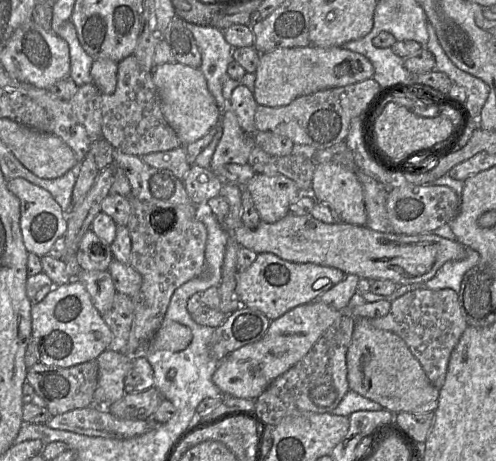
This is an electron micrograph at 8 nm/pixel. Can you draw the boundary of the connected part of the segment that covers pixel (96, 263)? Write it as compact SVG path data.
M89 229L80 242L77 259L81 270L106 271L113 255L110 246Z

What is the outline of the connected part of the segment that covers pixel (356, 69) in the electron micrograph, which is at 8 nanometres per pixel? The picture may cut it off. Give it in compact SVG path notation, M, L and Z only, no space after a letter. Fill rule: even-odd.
M306 47L277 48L260 55L255 71L255 86L252 91L258 105L280 107L289 105L296 98L317 91L344 87L362 82L374 75L371 61L362 54L344 47Z

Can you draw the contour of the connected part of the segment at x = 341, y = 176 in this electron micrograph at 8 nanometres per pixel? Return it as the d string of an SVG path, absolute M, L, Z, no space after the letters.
M334 162L316 163L310 193L317 202L334 208L339 221L366 226L364 190L348 168Z

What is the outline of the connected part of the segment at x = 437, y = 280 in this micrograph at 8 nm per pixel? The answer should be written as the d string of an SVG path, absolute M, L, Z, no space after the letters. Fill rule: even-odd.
M468 249L468 254L464 259L448 261L443 264L435 276L425 283L426 288L429 290L452 289L459 293L465 273L478 262L479 254Z

